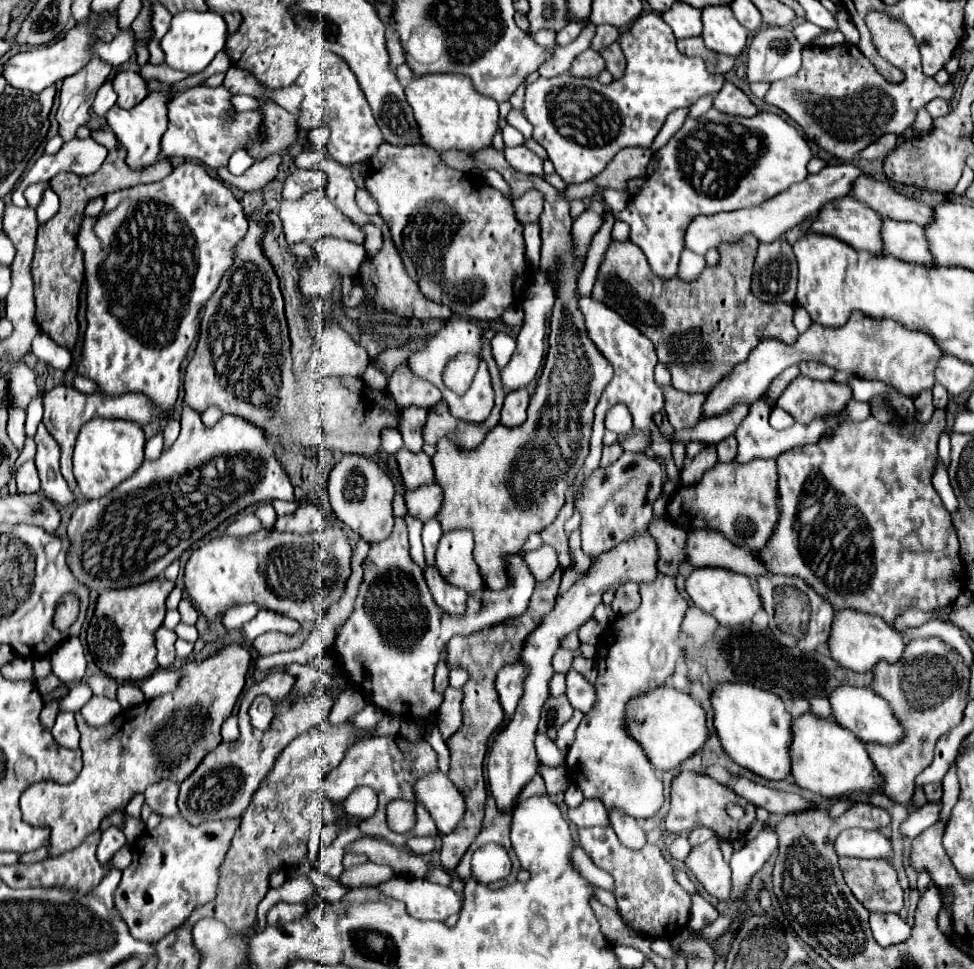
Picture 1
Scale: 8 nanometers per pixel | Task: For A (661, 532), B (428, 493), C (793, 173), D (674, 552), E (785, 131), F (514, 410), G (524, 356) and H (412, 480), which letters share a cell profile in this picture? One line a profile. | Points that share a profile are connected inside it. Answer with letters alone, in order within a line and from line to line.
A D
B
C E
F
G
H

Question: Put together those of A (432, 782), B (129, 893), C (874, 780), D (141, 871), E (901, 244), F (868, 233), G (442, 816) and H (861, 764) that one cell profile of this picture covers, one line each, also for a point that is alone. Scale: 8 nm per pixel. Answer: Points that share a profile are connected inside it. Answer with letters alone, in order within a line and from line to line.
A G
B D
C H
E
F

